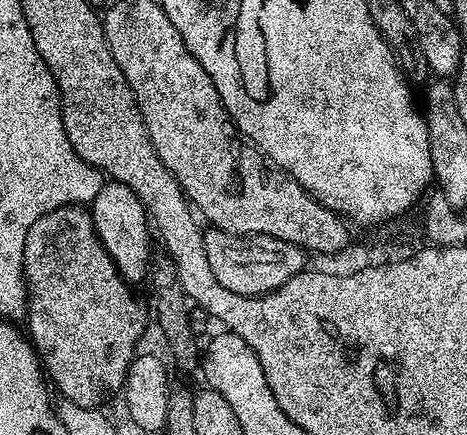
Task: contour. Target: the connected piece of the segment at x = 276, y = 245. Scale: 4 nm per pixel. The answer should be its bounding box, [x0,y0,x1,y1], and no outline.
[201,228,308,298]

